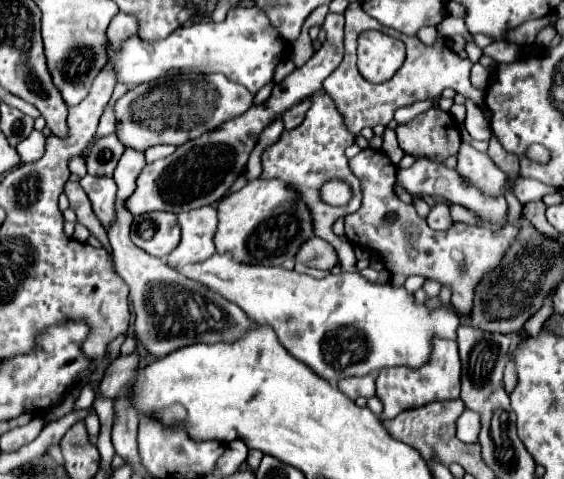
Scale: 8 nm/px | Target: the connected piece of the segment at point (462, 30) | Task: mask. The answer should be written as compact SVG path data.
M447 16L439 26L437 26L437 30L439 30L439 34L441 36L445 36L445 38L451 38L451 36L455 36L455 34L463 34L463 36L471 36L469 32L467 32L467 28L465 28L465 22L463 22L463 18L457 18L457 16Z

